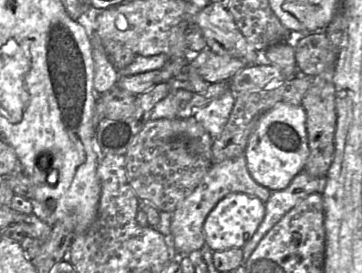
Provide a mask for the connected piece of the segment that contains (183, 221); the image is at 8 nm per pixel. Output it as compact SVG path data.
M245 155L213 163L195 190L186 197L171 213L170 238L171 246L177 253L173 257L189 255L200 250L205 244L203 232L204 221L215 205L230 193L245 193L266 202L272 191L258 184L249 174Z

